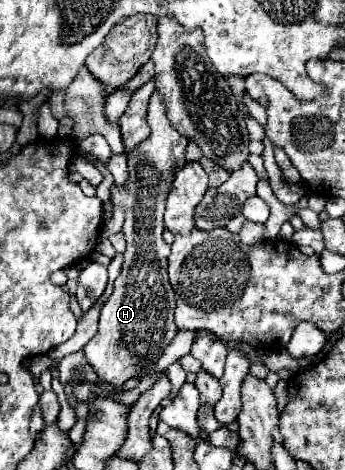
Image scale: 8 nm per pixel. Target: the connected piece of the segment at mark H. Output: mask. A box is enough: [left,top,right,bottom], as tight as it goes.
[84,80,188,384]

